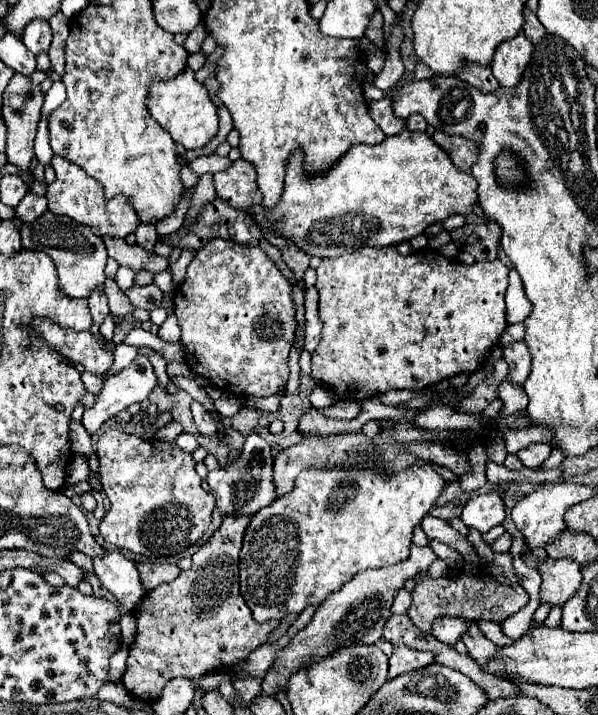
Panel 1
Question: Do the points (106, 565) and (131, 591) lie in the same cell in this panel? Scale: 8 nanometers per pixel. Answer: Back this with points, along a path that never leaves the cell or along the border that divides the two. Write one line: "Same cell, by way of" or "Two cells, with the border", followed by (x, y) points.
Same cell, by way of (123, 574)

